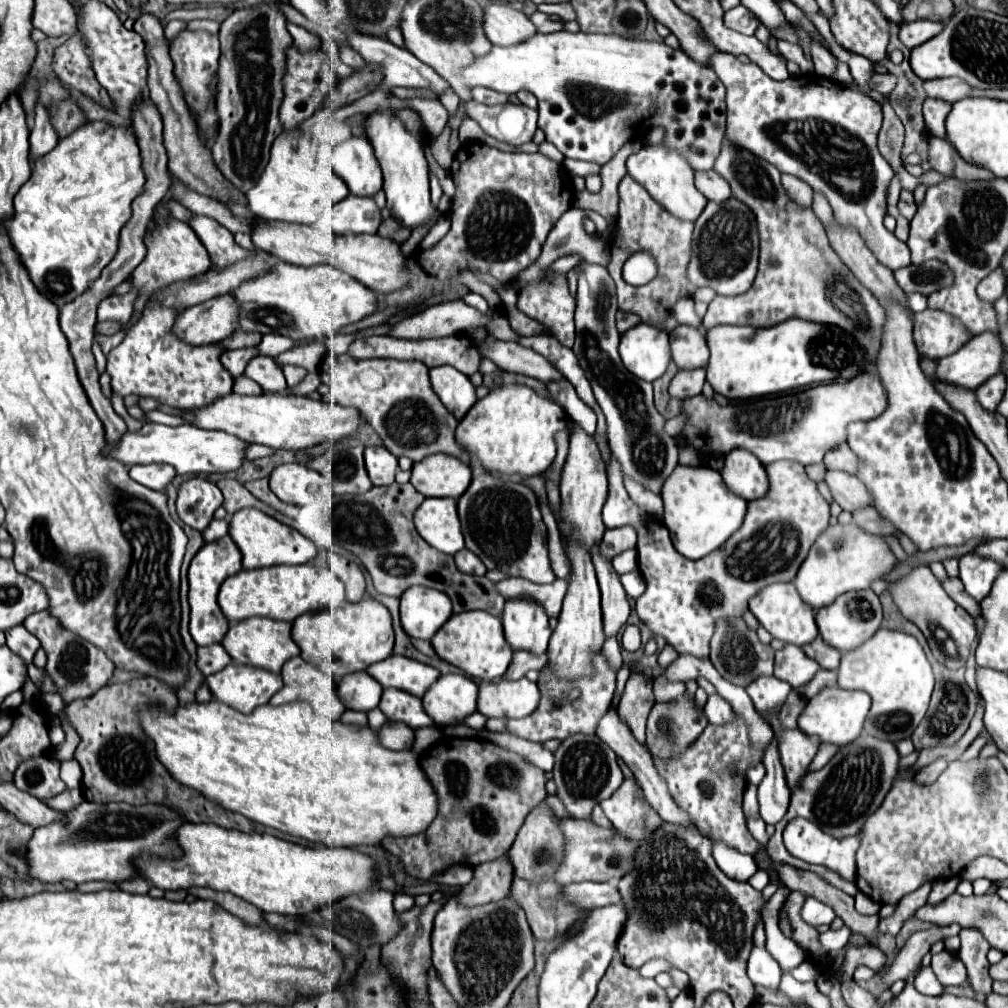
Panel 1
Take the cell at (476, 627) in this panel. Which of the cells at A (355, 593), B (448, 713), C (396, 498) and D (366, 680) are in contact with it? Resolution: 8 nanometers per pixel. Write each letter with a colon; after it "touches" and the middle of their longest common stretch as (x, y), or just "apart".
A: apart
B: touches (472, 677)
C: touches (479, 609)
D: apart

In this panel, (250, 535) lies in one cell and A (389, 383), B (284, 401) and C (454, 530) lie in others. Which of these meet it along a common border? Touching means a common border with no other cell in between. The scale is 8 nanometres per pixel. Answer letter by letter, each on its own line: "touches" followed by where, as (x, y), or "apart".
A: apart
B: apart
C: apart

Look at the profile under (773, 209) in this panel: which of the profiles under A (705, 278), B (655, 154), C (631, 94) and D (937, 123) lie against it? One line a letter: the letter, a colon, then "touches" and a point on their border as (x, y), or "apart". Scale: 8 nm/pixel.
A: touches (758, 248)
B: apart
C: touches (718, 151)
D: apart

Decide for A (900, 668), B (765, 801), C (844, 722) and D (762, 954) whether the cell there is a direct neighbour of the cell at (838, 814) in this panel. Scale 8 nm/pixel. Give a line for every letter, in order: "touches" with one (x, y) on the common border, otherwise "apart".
A: touches (879, 738)
B: touches (787, 808)
C: touches (852, 741)
D: apart

